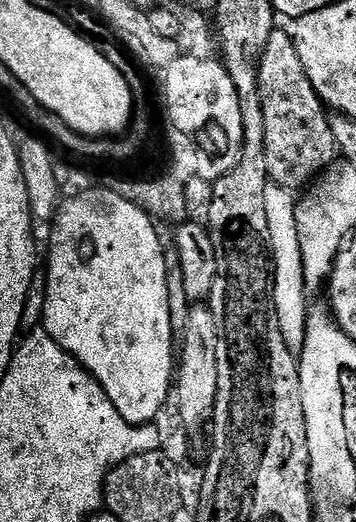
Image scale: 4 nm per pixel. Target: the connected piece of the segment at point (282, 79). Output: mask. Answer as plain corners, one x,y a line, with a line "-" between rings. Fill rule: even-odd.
273,30
270,34
270,42
266,42
266,50
260,59
260,97
262,98
262,119
266,122
266,170
268,171
269,181
284,189
290,189
293,192
299,191
307,187
312,180
324,171
332,161
337,159
336,143
334,142
333,130
329,124
329,113
326,111
326,105
321,100
319,94
314,90
314,86
310,82
310,78
306,78
306,70
302,66
302,58
298,58
298,50
296,49
296,41
291,35
288,36
281,30

